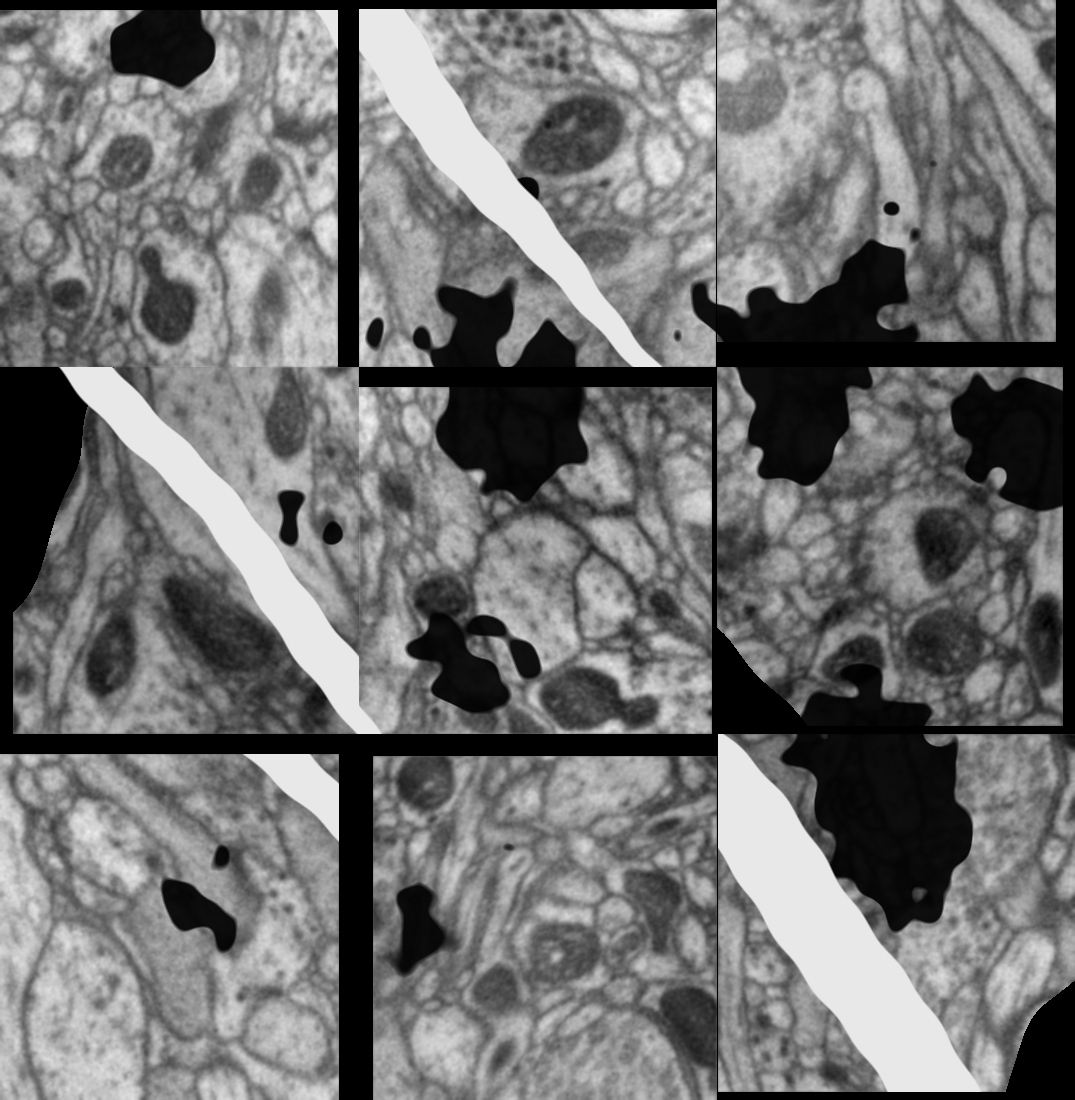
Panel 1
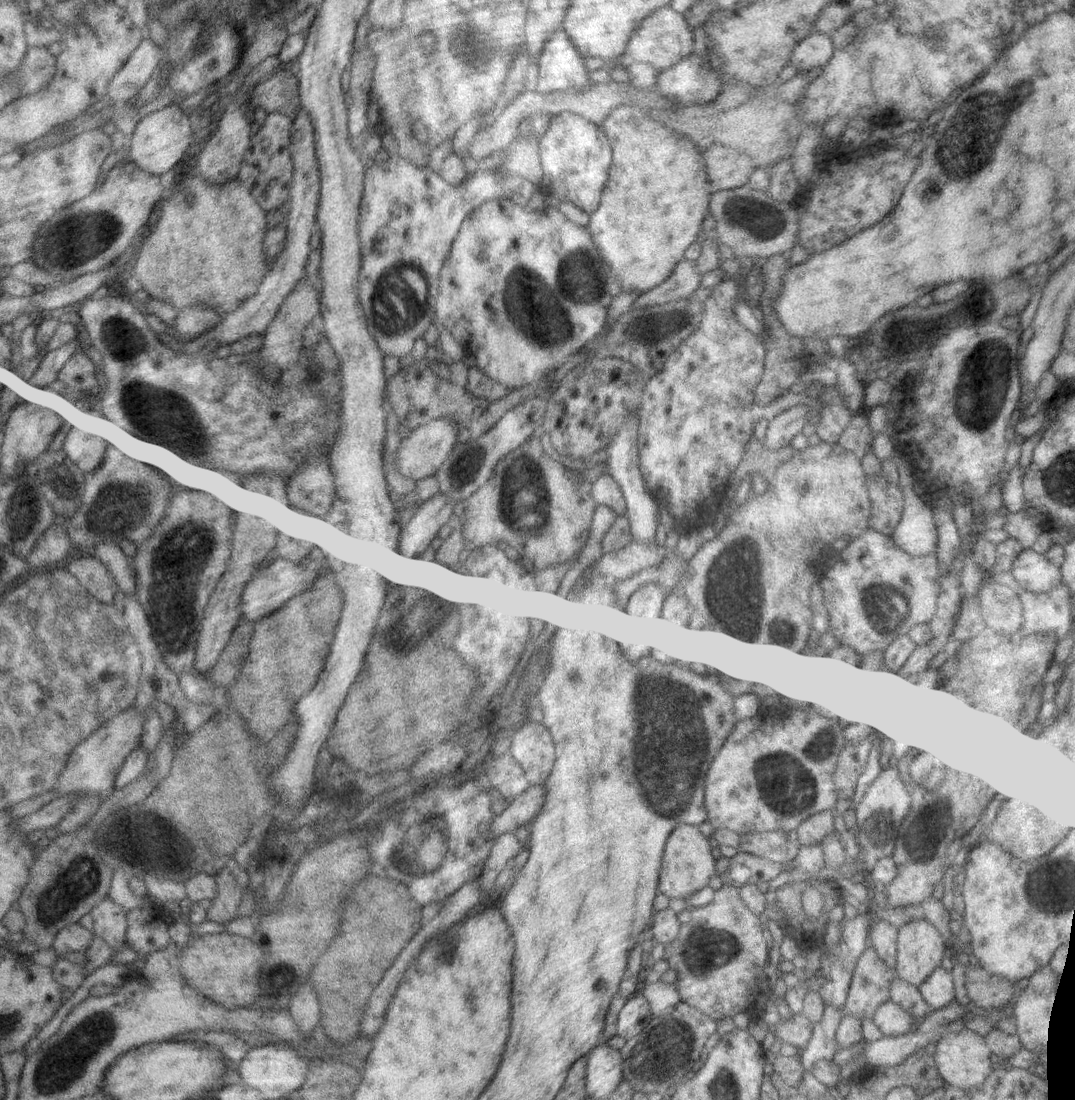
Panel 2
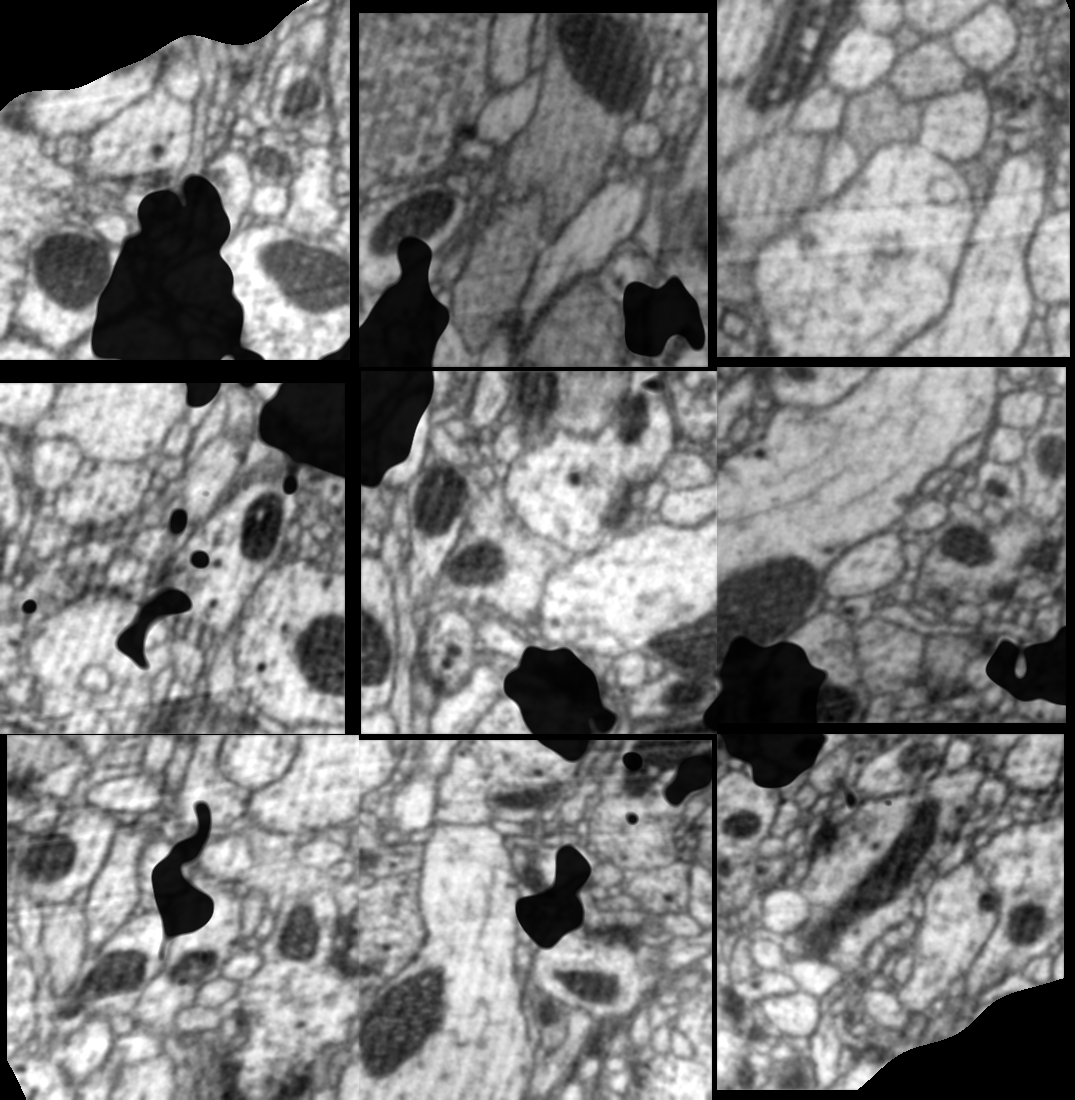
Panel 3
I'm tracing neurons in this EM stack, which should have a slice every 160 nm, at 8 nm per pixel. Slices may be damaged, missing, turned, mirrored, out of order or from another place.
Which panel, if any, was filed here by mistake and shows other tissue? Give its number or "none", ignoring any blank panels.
none

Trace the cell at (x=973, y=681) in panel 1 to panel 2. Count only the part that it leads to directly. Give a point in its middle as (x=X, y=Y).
(x=603, y=1077)

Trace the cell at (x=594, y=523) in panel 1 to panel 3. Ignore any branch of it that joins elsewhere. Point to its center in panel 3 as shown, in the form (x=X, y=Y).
(x=140, y=793)

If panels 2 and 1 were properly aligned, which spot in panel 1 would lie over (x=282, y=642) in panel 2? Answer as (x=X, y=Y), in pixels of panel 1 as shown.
(x=400, y=1086)

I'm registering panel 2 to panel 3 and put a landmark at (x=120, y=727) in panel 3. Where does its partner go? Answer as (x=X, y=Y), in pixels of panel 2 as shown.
(x=483, y=58)

